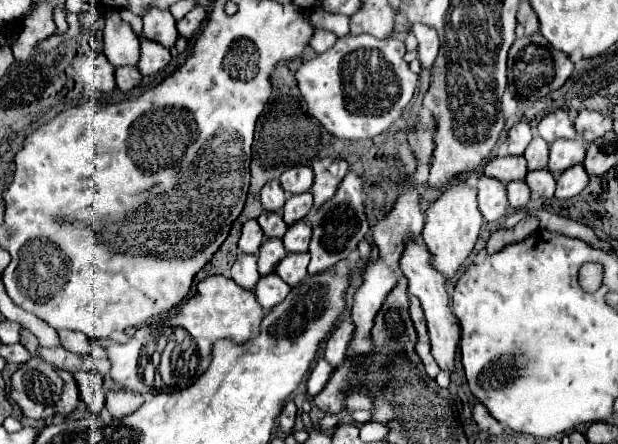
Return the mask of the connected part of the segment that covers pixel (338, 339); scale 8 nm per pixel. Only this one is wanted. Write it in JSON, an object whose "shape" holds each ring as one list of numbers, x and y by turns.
{"shape":[[344,318,336,324,336,328,330,332,328,340,326,340,326,350,324,350,324,356,326,360,336,368,344,362,344,354,346,354,346,348,348,348,348,342,352,338,352,332,354,332,354,324]]}

